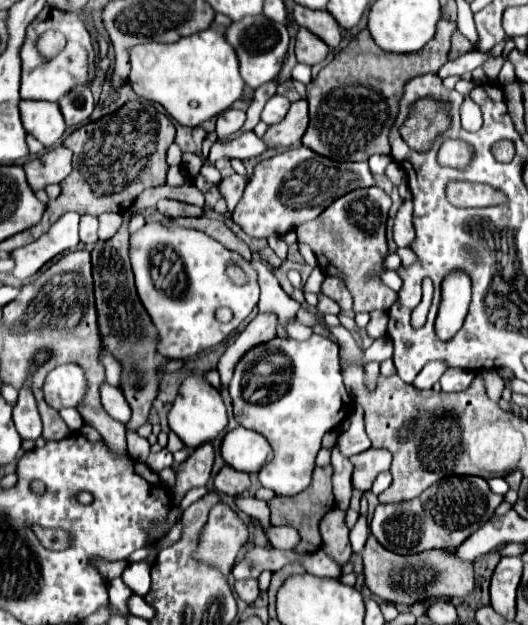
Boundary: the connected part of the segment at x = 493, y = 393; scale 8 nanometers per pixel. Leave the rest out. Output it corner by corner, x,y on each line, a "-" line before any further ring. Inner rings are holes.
482,369
479,372
482,372
480,373
480,376
484,379
487,396
490,400
498,402
498,400
500,400
500,394
502,394
502,388
504,388
504,380
498,376
496,369
-
484,377
490,378
485,380

